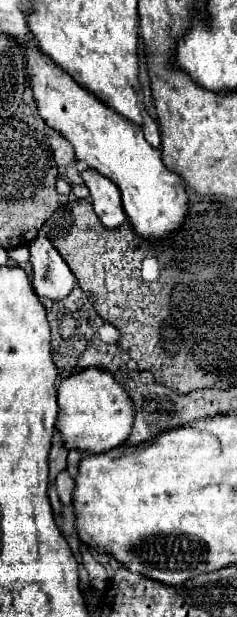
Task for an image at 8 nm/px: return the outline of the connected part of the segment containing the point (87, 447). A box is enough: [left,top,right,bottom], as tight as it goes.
[56,369,132,453]

